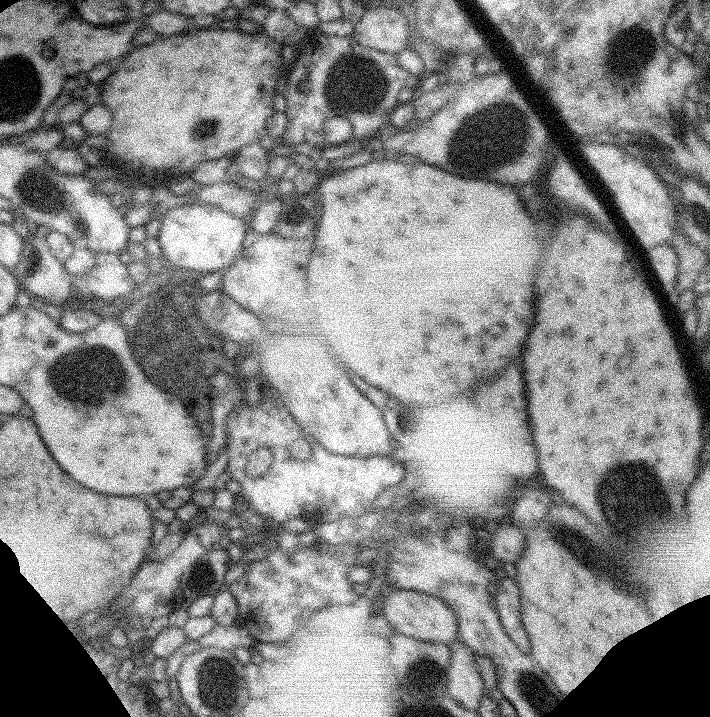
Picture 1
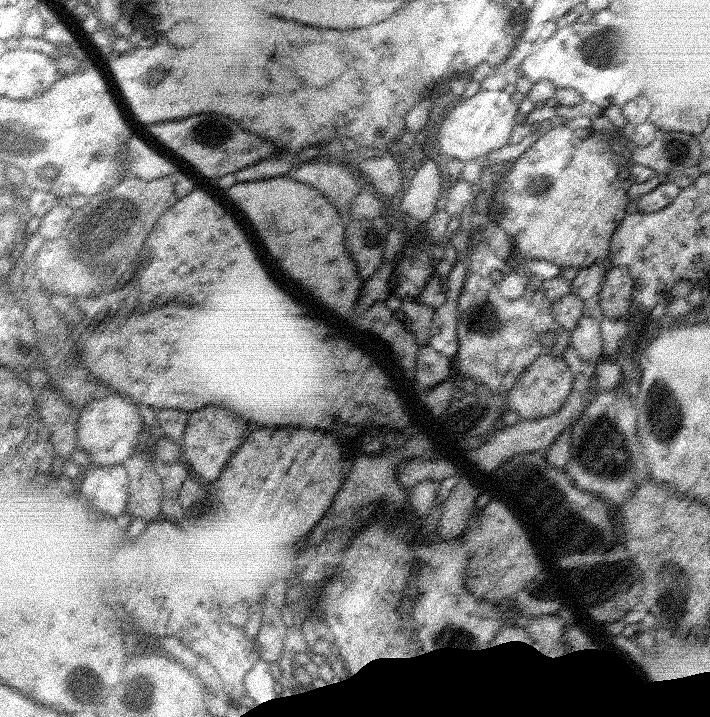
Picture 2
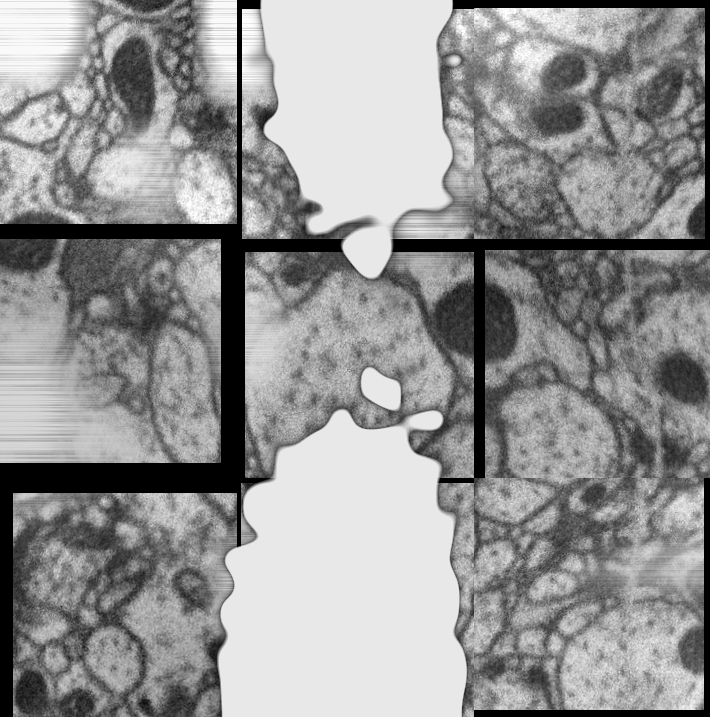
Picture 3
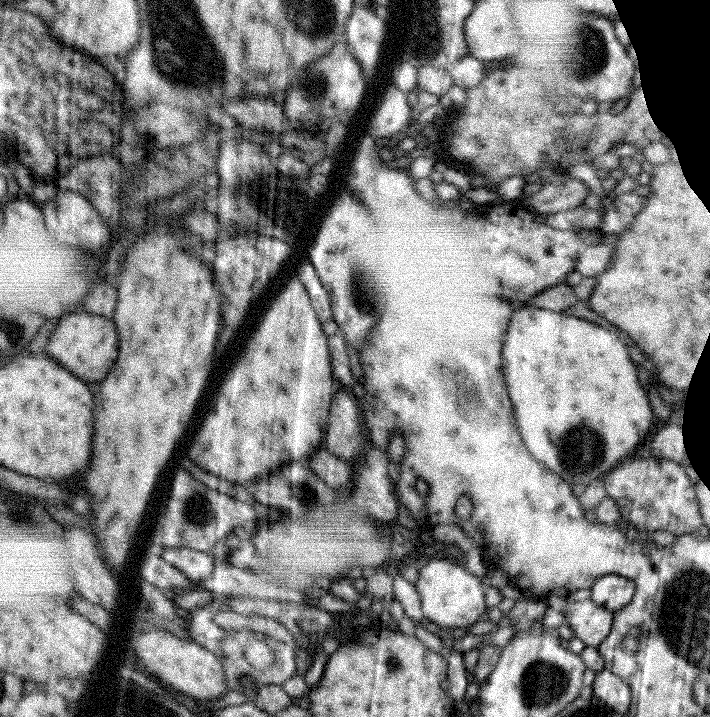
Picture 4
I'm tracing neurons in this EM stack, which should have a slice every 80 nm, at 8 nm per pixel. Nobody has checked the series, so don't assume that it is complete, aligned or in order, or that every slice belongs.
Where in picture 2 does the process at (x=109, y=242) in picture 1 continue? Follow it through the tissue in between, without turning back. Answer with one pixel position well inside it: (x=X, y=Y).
(x=600, y=59)

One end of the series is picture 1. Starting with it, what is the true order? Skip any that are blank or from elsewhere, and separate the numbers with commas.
1, 3, 2, 4

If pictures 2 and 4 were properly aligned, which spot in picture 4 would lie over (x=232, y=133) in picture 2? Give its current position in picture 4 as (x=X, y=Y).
(x=370, y=320)

